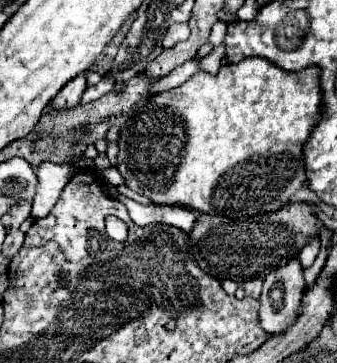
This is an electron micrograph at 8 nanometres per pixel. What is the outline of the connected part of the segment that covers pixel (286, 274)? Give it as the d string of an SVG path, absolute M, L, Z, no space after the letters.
M299 259L273 269L265 277L263 293L259 297L261 329L265 329L269 335L281 335L285 329L289 329L289 325L293 325L299 315L303 291L305 281Z

